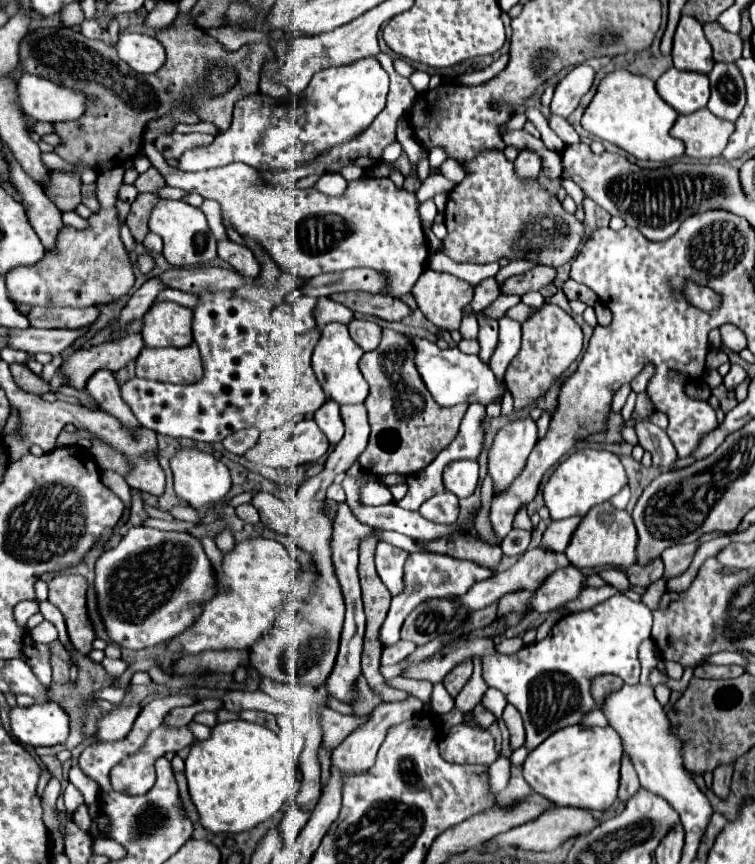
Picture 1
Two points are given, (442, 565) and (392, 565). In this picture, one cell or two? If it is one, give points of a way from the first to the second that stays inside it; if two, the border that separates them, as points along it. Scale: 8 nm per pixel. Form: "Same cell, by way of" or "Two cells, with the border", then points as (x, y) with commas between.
Two cells, with the border (391, 597), (397, 596), (403, 590), (403, 567), (405, 566), (406, 560), (408, 559), (409, 553)

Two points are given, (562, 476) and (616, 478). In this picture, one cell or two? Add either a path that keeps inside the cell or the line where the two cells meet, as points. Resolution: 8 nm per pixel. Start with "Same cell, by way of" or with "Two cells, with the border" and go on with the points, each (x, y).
Same cell, by way of (561, 474), (574, 472), (596, 464)

